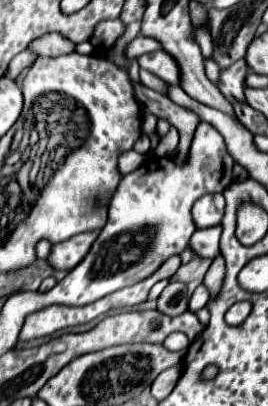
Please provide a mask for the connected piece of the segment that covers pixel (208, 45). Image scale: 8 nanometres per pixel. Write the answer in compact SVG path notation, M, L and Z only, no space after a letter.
M206 25L194 27L192 35L194 35L194 41L200 45L200 49L202 49L202 55L208 59L208 57L212 55L212 39L210 39L210 31L206 29Z

